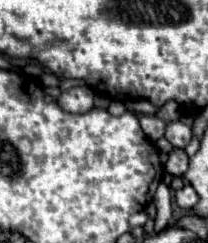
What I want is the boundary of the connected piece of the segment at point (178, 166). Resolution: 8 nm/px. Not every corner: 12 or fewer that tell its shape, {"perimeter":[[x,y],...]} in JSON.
{"perimeter":[[172,150],[166,172],[182,176],[188,170],[184,150]]}

